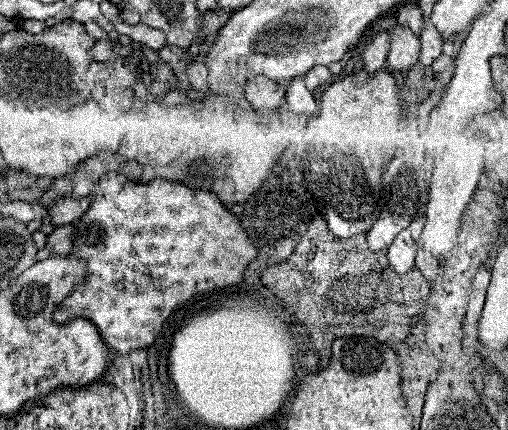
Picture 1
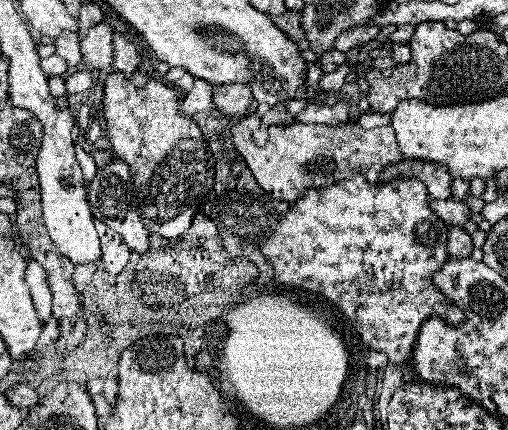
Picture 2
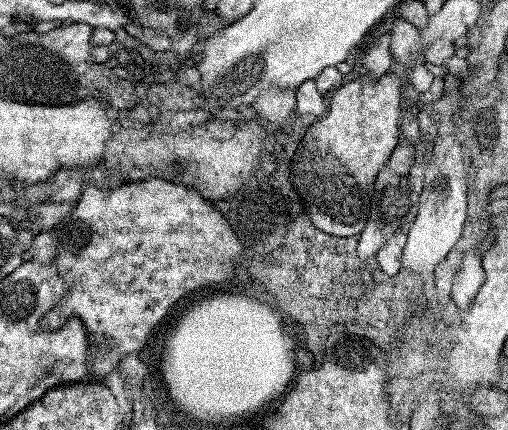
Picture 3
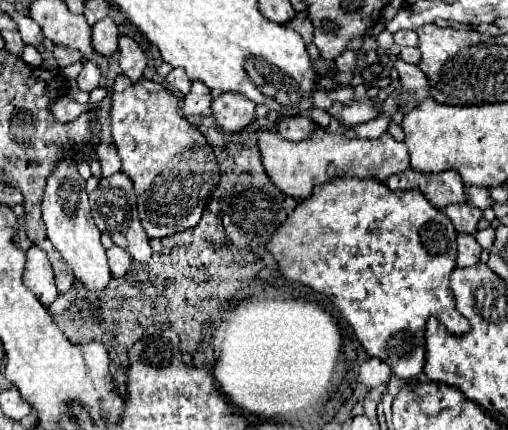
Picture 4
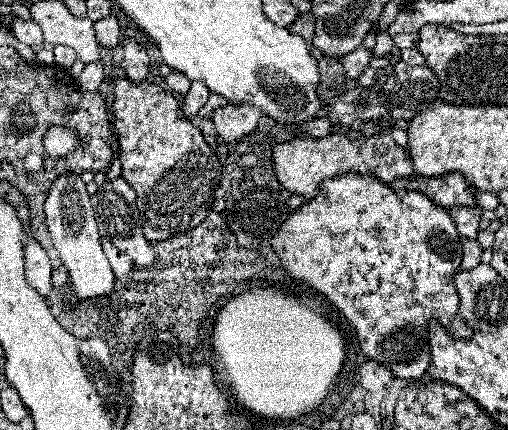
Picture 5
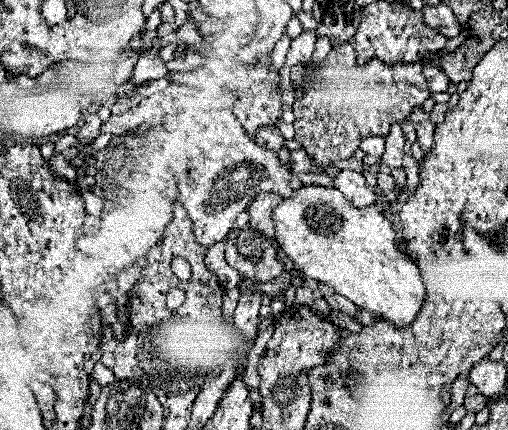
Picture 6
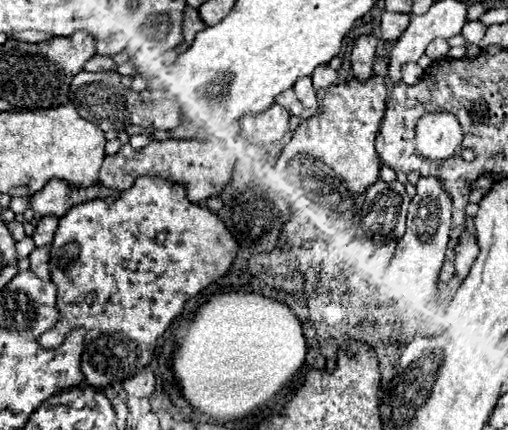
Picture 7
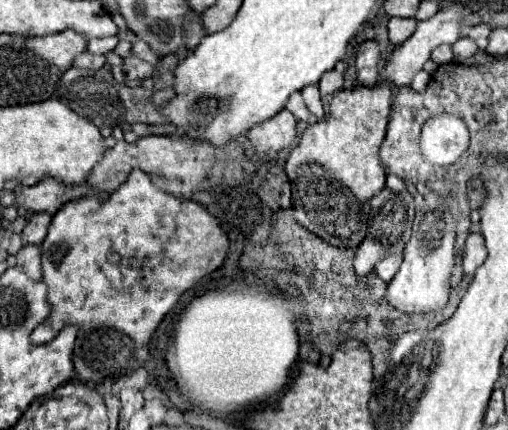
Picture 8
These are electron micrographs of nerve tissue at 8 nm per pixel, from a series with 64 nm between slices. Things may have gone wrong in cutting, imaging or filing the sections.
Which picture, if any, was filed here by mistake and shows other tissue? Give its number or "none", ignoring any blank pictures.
6

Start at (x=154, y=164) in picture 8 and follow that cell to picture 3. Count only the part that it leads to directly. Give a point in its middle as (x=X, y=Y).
(x=218, y=168)

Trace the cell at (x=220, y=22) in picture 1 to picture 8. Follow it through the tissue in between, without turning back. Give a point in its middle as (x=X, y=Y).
(x=194, y=31)

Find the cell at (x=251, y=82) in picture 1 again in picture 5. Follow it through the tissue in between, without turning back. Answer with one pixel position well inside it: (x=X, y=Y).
(x=232, y=122)

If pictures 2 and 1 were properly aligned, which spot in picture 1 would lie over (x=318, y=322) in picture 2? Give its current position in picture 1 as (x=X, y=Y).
(x=198, y=323)

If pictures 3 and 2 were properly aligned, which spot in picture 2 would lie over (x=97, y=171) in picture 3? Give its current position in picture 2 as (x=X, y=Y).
(x=410, y=171)

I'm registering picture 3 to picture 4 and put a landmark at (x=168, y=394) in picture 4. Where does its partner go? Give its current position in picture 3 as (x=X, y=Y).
(x=339, y=394)

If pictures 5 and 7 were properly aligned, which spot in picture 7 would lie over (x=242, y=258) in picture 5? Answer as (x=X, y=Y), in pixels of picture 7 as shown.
(x=272, y=263)

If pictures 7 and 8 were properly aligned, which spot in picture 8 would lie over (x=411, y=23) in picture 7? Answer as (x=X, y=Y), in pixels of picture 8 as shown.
(x=418, y=28)

